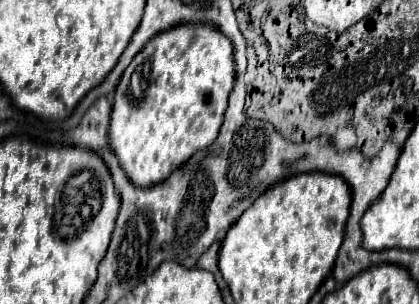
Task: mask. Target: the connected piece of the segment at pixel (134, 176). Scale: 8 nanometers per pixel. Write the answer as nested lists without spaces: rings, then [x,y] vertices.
[[[180,24],[156,34],[128,64],[114,94],[110,146],[130,182],[142,188],[164,182],[194,152],[212,144],[224,122],[228,94],[234,86],[234,48],[230,38],[208,24]]]

